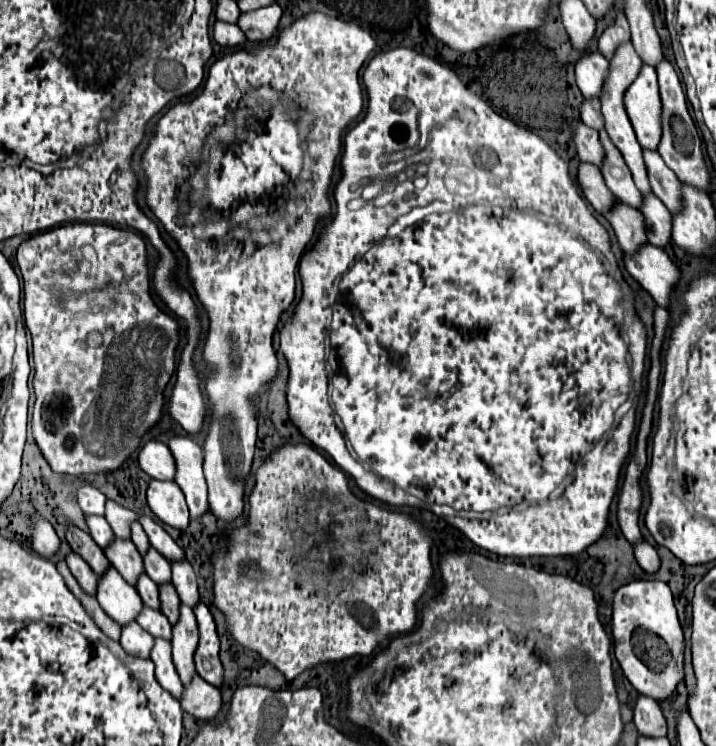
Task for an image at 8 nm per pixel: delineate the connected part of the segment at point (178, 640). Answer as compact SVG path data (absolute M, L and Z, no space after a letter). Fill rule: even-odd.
M179 605L179 619L173 625L171 645L173 645L175 669L181 677L181 681L189 683L195 673L193 653L197 647L197 621L195 621L193 609L189 605Z

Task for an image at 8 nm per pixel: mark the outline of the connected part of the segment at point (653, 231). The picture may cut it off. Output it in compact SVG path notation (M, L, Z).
M649 193L649 195L643 195L643 203L639 207L639 213L643 213L643 217L645 217L647 241L657 247L665 247L671 239L671 213L669 213L669 209L661 203L659 197Z

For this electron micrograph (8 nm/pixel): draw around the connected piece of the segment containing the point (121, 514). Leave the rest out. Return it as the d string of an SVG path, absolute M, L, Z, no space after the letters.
M109 499L105 505L105 519L117 537L129 539L129 525L135 521L135 513L131 509L125 509Z

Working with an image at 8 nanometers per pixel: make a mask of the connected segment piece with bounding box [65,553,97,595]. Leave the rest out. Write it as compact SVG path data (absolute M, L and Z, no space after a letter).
M67 553L65 561L67 561L67 565L69 565L73 577L79 581L79 585L81 585L87 593L95 595L97 575L93 573L93 569L91 569L91 567L89 567L89 565L87 565L87 563L77 555L77 553Z

